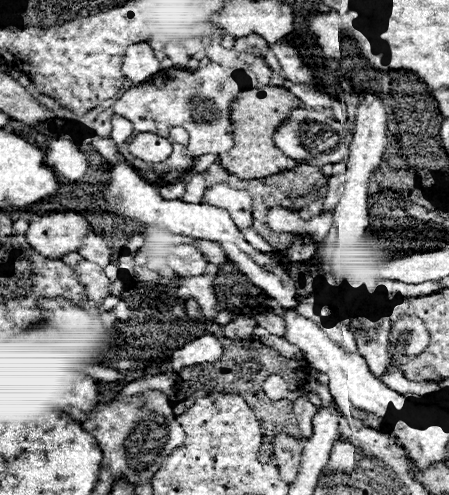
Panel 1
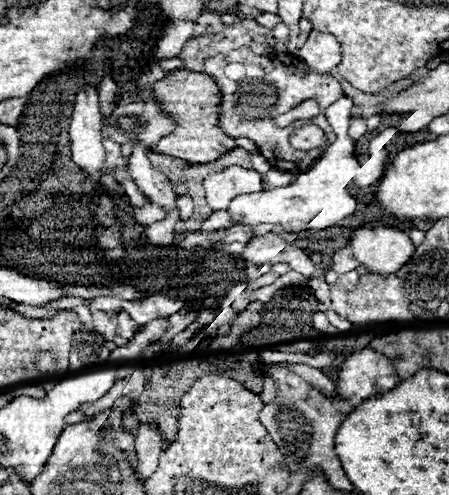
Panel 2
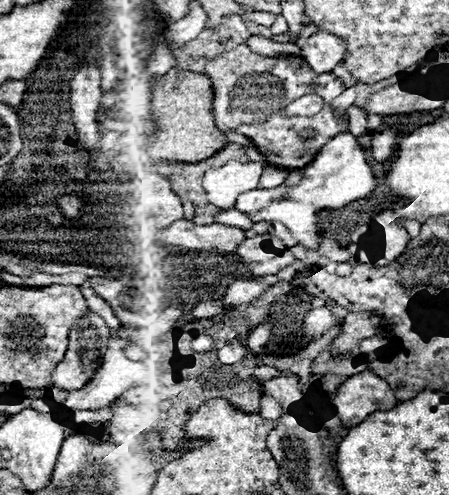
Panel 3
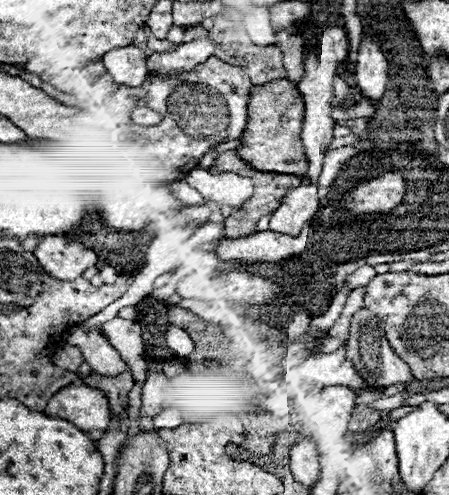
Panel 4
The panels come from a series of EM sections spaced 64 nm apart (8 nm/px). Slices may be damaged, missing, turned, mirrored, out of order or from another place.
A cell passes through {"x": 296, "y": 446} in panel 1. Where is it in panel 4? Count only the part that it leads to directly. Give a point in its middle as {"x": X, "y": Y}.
{"x": 305, "y": 462}

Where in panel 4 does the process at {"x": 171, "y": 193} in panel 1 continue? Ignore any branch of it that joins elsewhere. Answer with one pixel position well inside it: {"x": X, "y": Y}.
{"x": 186, "y": 195}

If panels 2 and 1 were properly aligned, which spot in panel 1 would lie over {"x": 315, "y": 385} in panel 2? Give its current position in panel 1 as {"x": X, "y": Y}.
{"x": 123, "y": 403}

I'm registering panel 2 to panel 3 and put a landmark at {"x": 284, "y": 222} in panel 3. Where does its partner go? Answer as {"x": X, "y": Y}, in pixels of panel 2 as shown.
{"x": 282, "y": 225}

